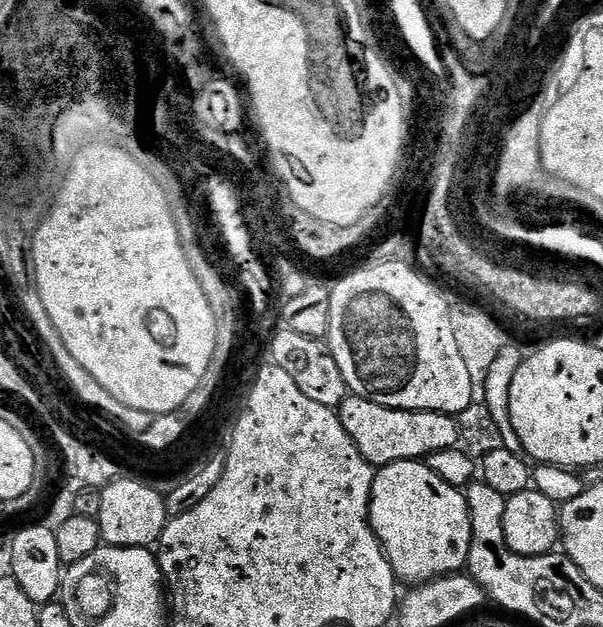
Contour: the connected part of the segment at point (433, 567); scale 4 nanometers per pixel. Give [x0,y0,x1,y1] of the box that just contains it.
[370,461,472,584]

